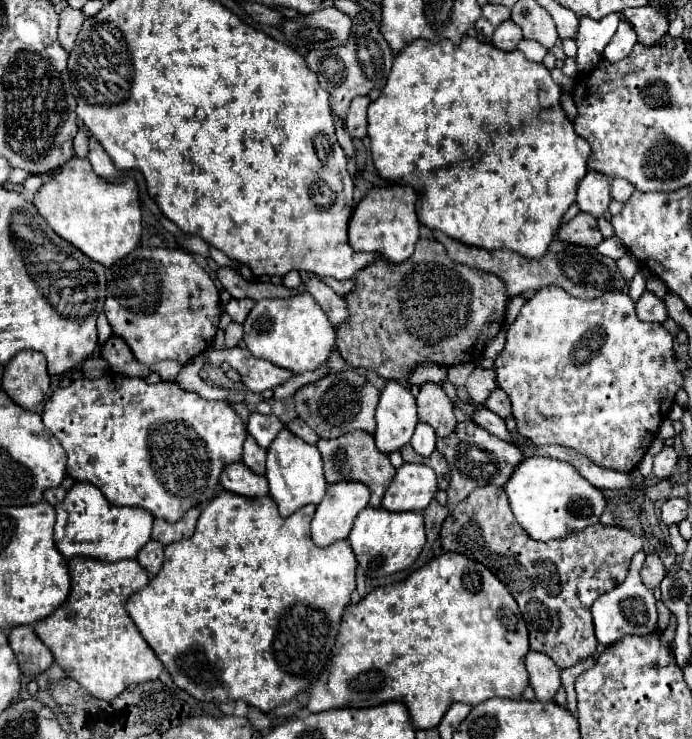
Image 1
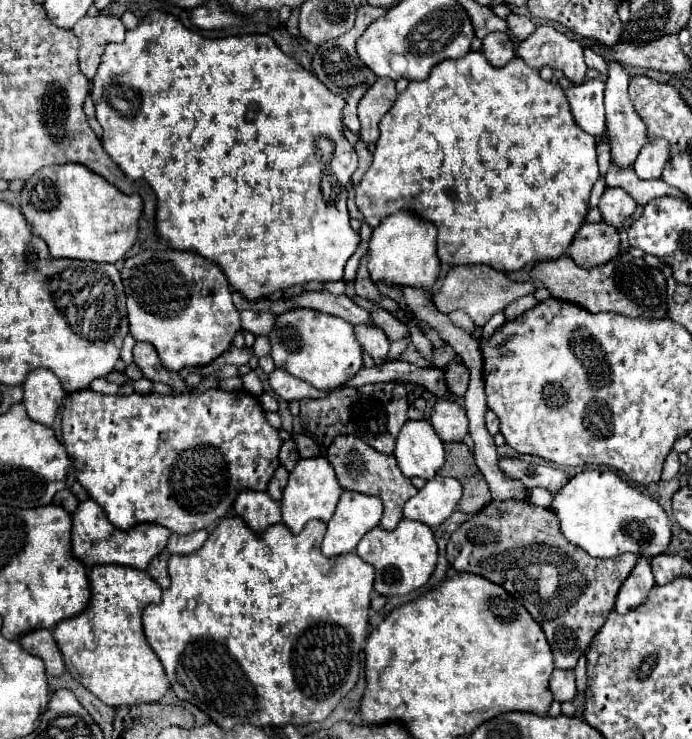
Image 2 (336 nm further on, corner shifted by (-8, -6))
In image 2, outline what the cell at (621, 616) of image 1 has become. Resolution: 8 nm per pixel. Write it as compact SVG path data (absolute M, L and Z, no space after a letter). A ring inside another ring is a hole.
M640 557L634 565L634 569L630 571L628 579L622 583L618 597L616 597L616 613L626 613L634 607L638 607L646 593L652 591L652 587L656 585L652 571L650 571L650 561L646 557Z

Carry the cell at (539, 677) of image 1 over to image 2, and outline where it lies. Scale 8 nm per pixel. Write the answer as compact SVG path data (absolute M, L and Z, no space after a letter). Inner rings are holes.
M556 669L550 679L550 691L556 701L572 701L576 697L576 683L574 683L574 671L562 671Z

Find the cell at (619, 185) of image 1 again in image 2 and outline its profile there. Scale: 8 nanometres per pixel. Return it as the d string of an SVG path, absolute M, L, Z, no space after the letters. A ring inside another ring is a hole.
M652 139L648 141L636 161L634 161L634 171L640 179L660 179L662 169L670 161L670 143L666 139Z

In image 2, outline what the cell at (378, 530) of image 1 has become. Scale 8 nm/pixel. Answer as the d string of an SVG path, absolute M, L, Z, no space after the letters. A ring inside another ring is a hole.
M402 519L396 531L386 531L382 527L376 527L374 531L370 531L370 535L362 537L362 543L358 543L356 553L362 561L370 563L376 569L374 591L382 597L408 595L420 589L430 579L438 561L438 547L432 529L418 521L408 521L408 519Z

